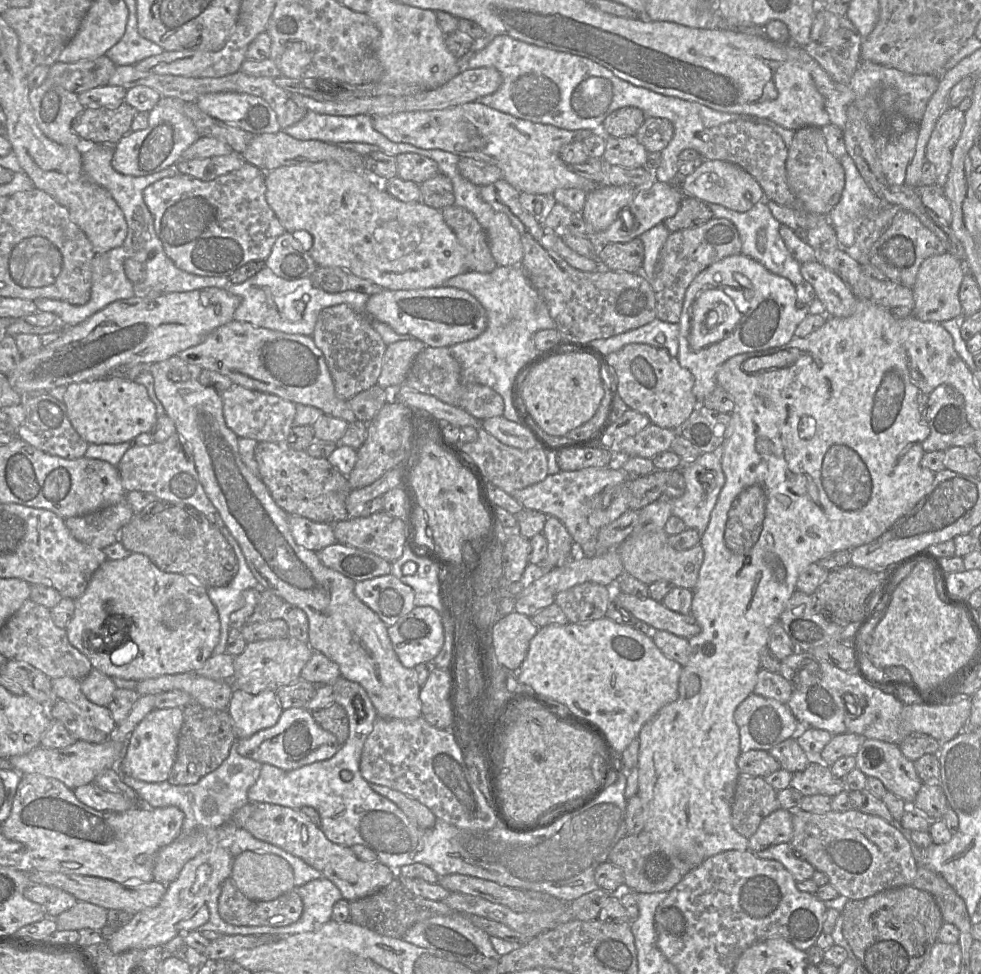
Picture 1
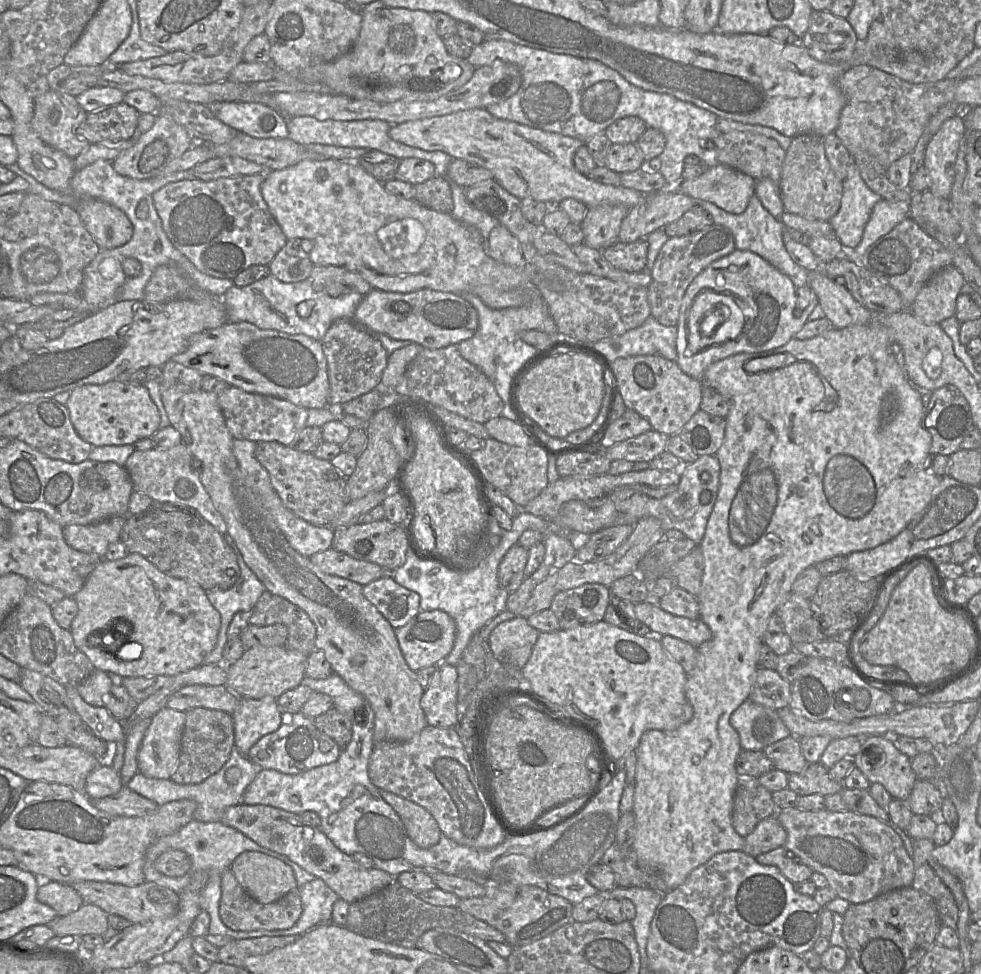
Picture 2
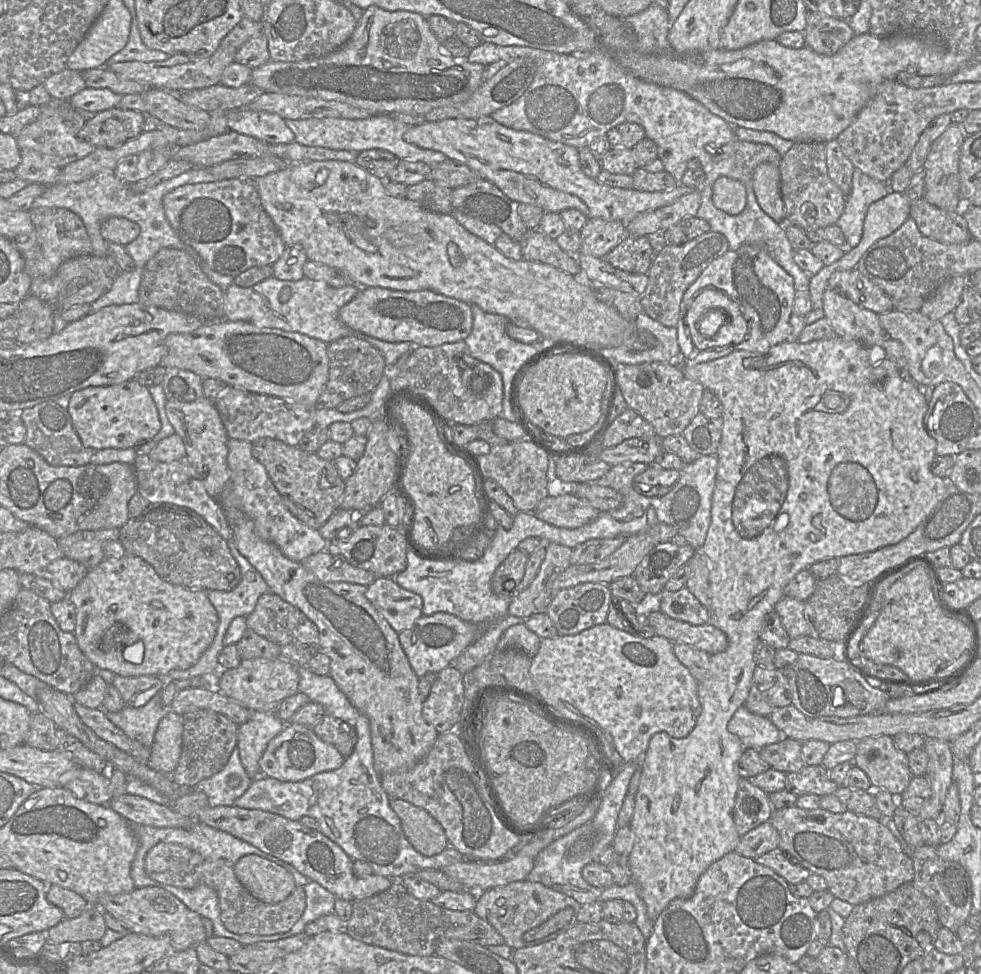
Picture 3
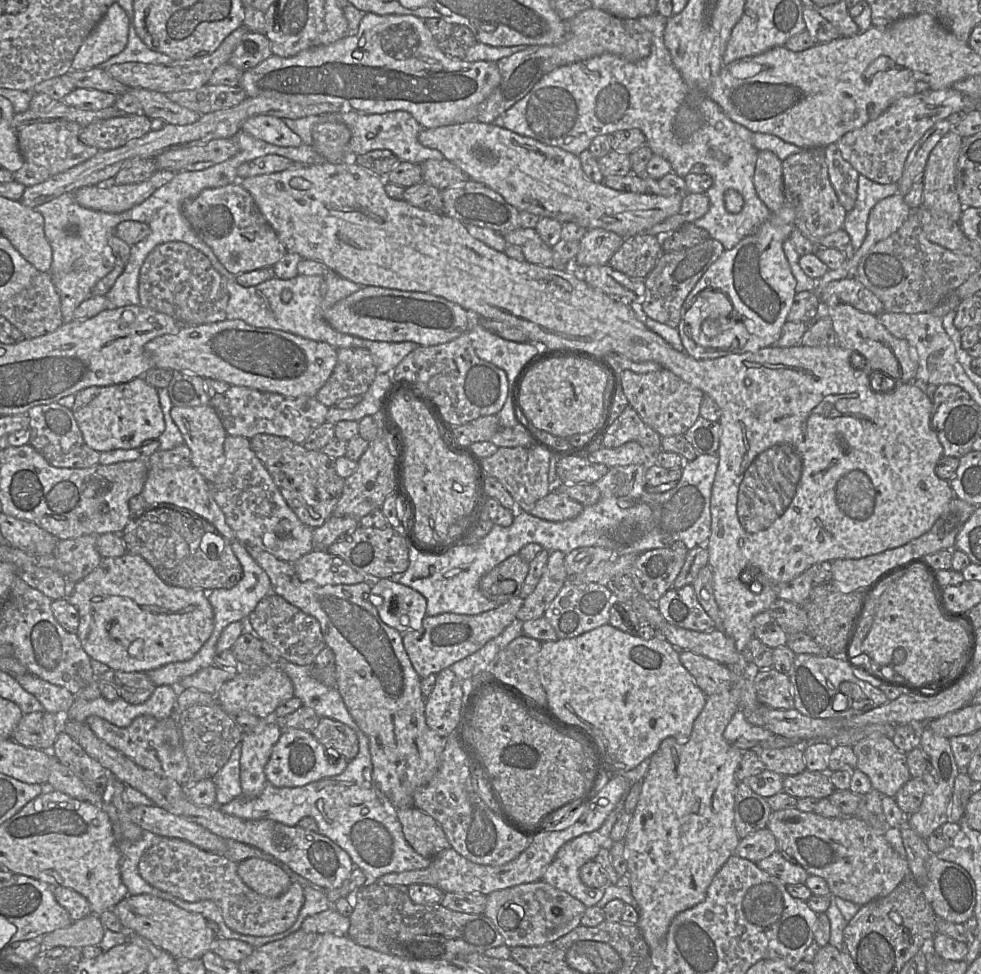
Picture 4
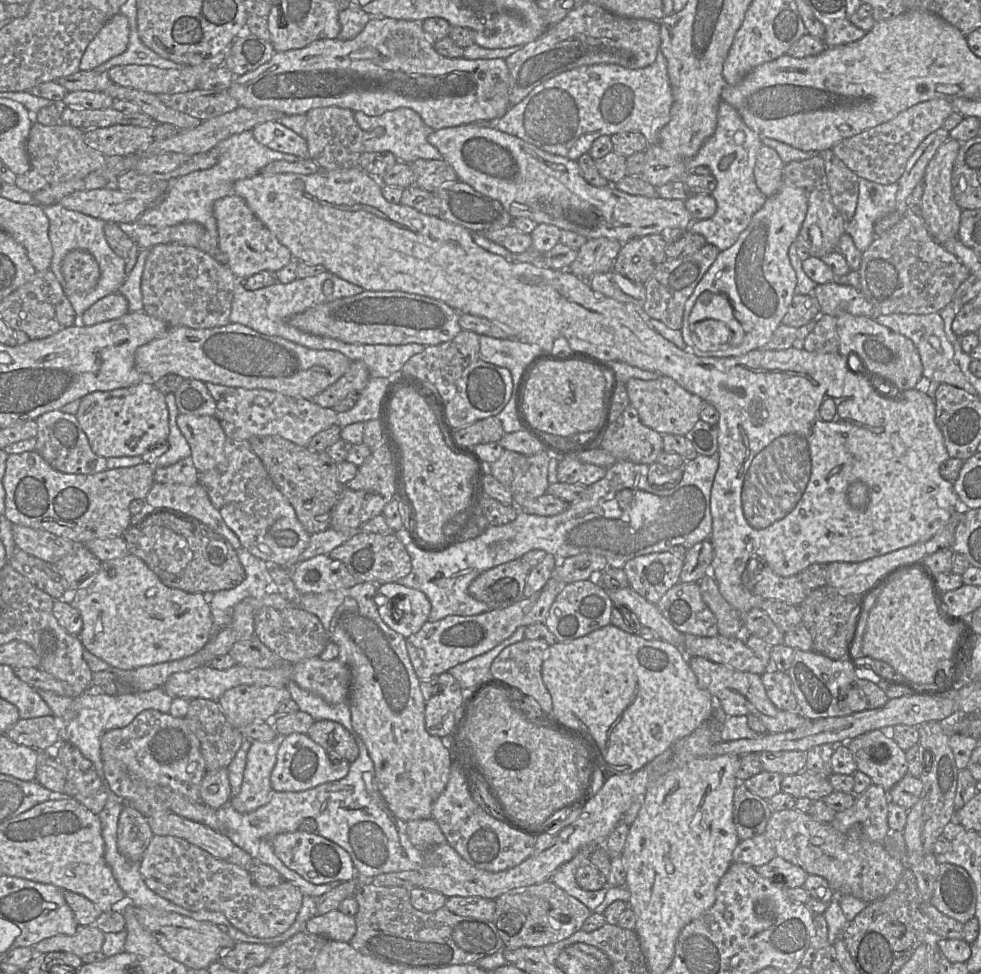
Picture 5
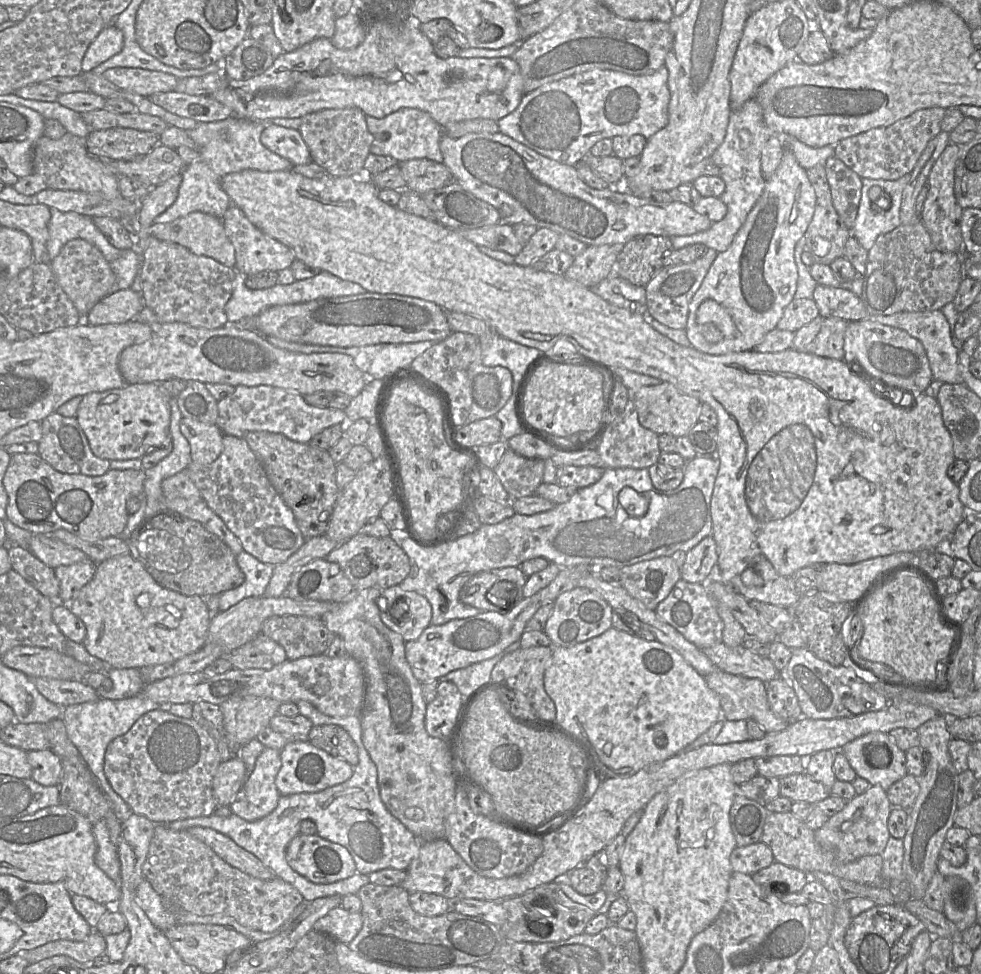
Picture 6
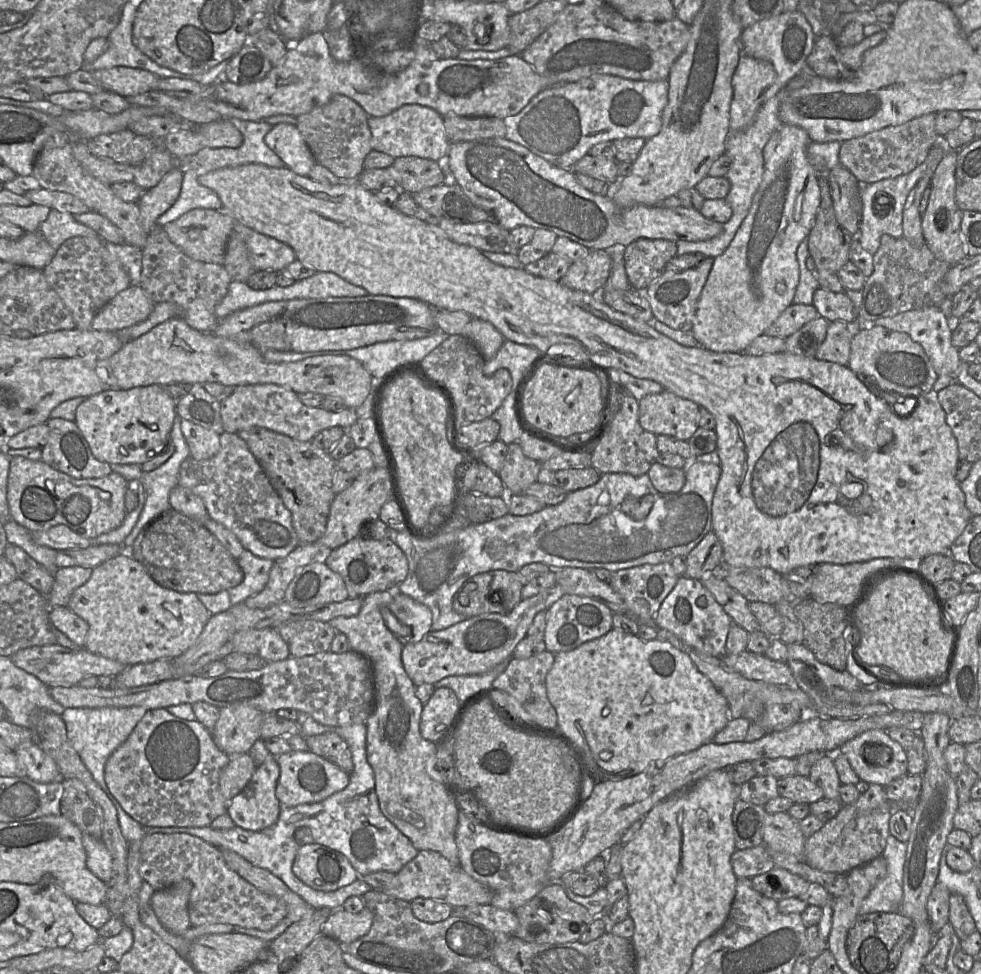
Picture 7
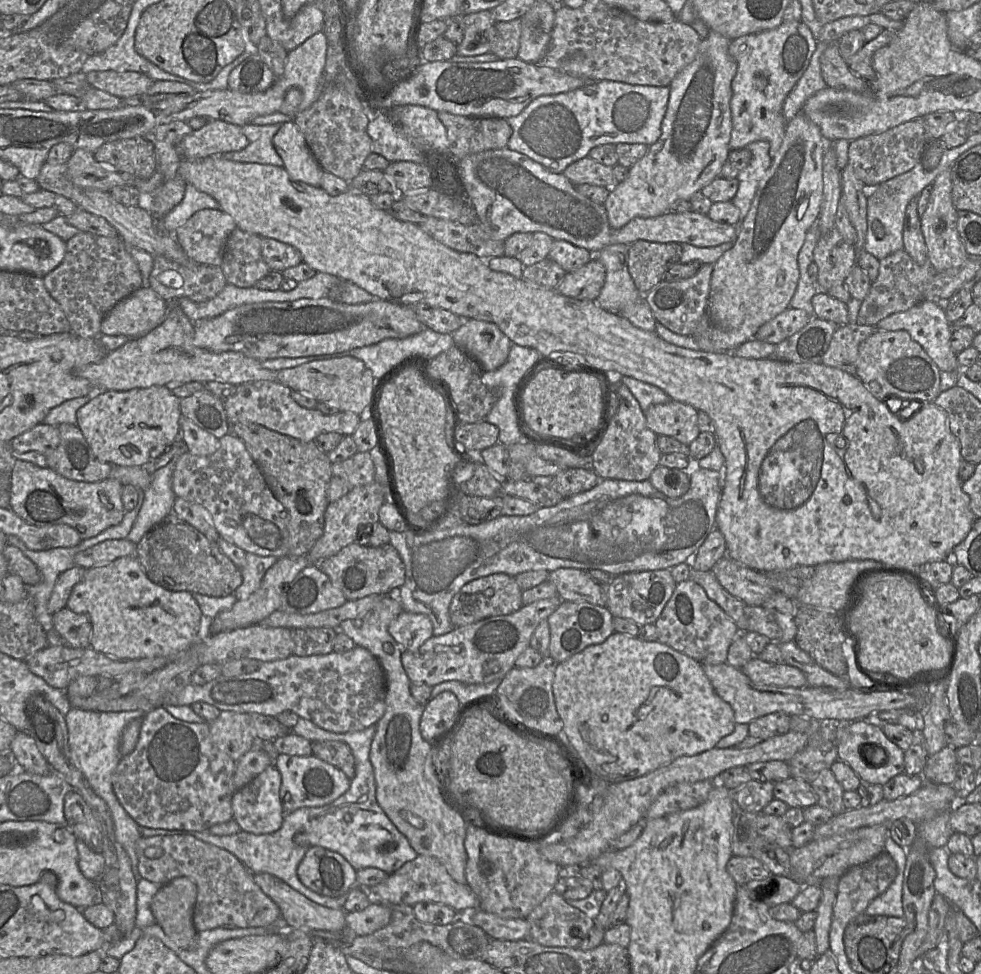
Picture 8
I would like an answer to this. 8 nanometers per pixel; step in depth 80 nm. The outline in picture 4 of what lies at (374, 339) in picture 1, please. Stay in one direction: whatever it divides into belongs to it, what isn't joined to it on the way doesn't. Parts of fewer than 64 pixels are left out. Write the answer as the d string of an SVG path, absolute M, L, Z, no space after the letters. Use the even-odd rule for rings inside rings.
M365 348L337 349L337 363L316 399L330 408L345 398L363 395L377 375L374 355Z

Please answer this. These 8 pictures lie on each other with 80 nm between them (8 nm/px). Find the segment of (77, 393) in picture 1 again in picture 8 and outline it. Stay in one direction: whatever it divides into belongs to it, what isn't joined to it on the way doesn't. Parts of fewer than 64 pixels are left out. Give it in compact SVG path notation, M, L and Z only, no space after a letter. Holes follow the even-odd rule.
M151 386L127 391L95 391L93 398L76 413L76 425L82 432L95 457L112 466L143 467L151 458L152 449L181 440L180 399L173 395L170 387Z

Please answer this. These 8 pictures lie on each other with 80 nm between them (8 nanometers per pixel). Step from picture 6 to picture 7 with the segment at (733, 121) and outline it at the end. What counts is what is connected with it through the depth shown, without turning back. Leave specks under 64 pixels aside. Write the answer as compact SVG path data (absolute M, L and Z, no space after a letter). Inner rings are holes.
M805 63L800 72L790 79L786 86L781 89L776 96L769 99L760 107L750 126L739 131L731 132L730 130L730 134L725 142L724 154L726 154L730 159L730 168L725 177L730 181L731 186L725 201L732 209L732 216L726 223L723 224L723 231L709 240L676 241L677 255L685 253L701 253L704 257L715 258L726 250L733 240L742 221L747 216L753 196L762 181L765 164L763 158L763 148L770 139L770 136L774 132L779 131L784 125L779 118L779 107L782 100L790 91L804 86L814 75L816 75L814 71Z

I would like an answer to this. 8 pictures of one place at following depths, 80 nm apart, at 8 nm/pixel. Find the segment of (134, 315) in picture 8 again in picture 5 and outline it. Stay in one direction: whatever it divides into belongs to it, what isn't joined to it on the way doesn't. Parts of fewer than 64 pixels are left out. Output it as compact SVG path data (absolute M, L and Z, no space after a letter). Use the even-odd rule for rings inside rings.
M113 293L98 300L90 306L74 326L92 326L101 322L114 320L127 314L128 301L120 293Z

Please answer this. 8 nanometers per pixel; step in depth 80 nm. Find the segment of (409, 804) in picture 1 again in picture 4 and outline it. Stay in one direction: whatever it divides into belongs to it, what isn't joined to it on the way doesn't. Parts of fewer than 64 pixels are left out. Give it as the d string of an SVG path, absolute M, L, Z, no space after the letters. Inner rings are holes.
M407 807L397 808L396 813L406 841L421 856L433 858L450 848L441 826L425 812Z

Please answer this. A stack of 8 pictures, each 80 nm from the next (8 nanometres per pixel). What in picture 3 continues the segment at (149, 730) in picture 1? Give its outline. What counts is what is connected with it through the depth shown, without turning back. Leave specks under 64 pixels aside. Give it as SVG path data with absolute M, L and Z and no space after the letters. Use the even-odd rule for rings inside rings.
M170 710L159 722L147 765L157 772L171 775L179 762L182 735L183 717Z

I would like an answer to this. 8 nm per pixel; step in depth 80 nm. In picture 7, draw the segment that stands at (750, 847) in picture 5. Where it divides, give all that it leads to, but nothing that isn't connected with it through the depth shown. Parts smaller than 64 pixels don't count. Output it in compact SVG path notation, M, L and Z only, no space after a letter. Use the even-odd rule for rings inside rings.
M764 845L736 850L731 856L731 866L737 878L752 878L774 867L768 849Z

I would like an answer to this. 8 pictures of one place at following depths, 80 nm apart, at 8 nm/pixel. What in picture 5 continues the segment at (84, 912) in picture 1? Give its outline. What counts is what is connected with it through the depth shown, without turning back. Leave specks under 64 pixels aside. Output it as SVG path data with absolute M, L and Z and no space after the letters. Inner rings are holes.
M79 925L74 935L59 934L41 940L34 946L34 956L49 952L70 952L82 958L89 953L102 951L104 939L104 932L96 925Z

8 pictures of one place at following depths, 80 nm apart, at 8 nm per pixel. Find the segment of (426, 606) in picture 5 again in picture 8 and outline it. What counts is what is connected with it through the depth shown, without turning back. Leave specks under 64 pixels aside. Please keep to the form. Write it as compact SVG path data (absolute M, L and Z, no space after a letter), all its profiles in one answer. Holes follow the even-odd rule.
M404 610L391 622L388 631L404 649L410 651L417 651L433 636L432 622L427 615Z

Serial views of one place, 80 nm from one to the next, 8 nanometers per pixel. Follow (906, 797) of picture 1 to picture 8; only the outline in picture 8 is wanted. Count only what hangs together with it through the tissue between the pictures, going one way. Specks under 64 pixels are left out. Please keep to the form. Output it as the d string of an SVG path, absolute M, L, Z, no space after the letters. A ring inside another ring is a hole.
M860 719L836 726L838 759L846 762L863 783L884 785L894 776L905 772L905 751L892 742L874 719Z

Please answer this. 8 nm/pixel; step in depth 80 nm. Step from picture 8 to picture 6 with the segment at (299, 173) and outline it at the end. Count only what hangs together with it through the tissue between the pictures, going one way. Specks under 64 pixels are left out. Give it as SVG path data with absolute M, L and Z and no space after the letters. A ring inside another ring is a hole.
M268 124L260 140L265 147L288 159L294 166L312 162L309 148L299 130Z

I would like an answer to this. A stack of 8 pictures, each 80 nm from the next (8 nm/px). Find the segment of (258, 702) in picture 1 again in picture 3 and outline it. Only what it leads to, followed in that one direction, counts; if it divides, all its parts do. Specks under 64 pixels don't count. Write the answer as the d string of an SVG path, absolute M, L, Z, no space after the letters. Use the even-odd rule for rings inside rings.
M252 712L249 720L238 726L237 746L240 761L247 774L254 778L260 775L259 760L262 757L268 743L284 728L286 722L282 721L275 712Z

